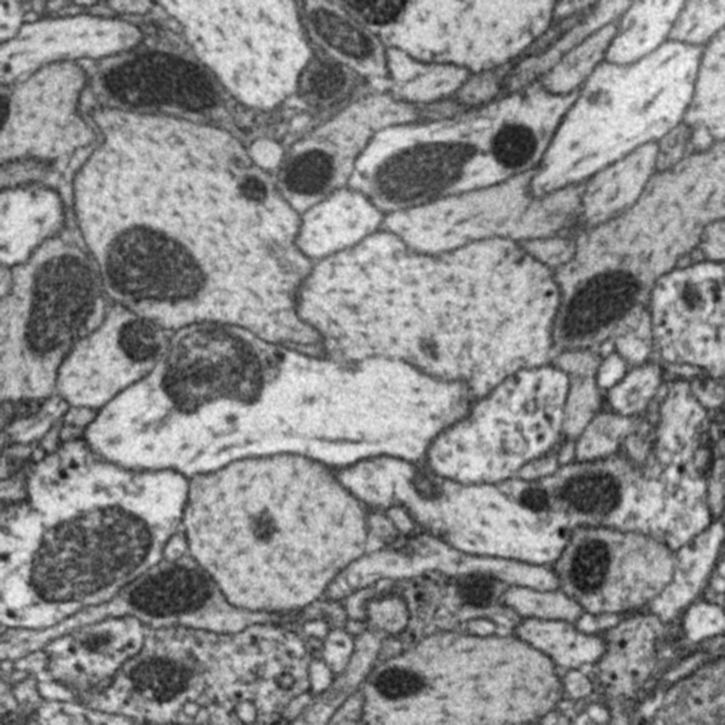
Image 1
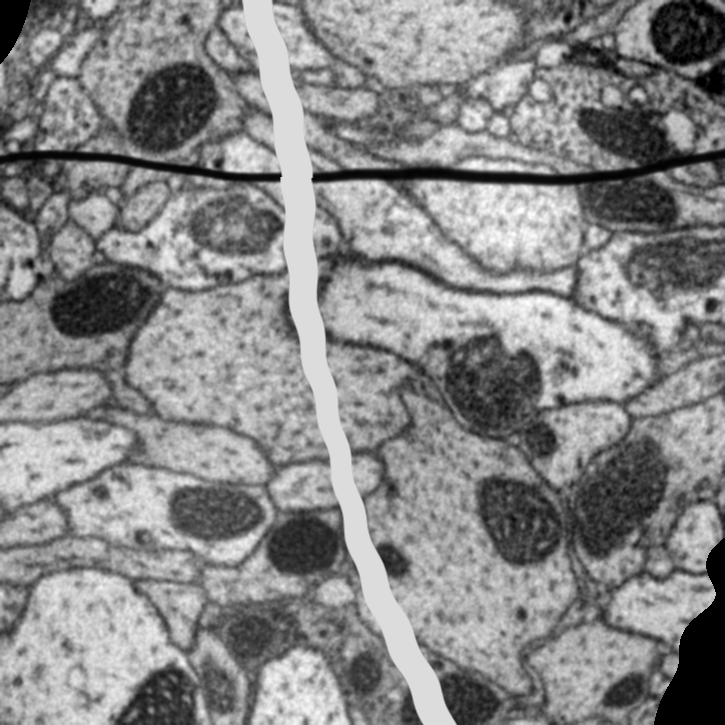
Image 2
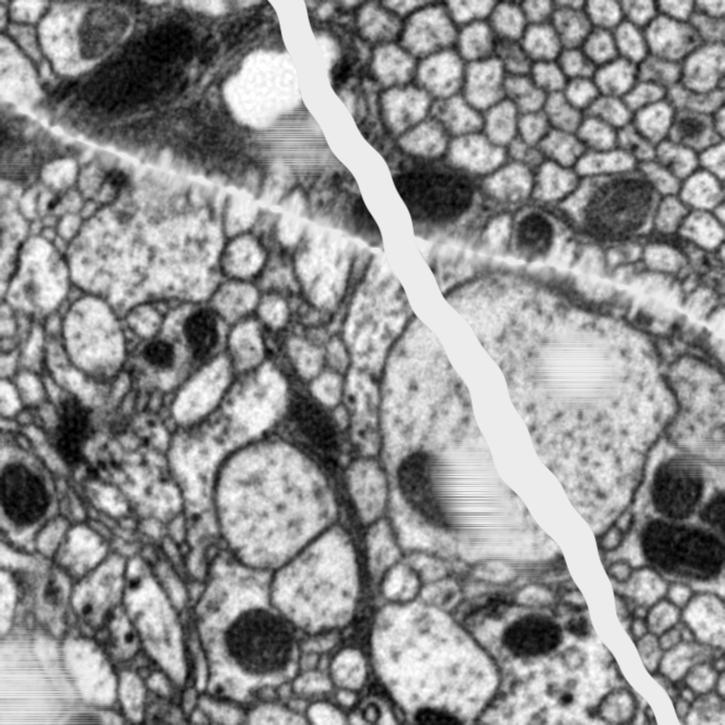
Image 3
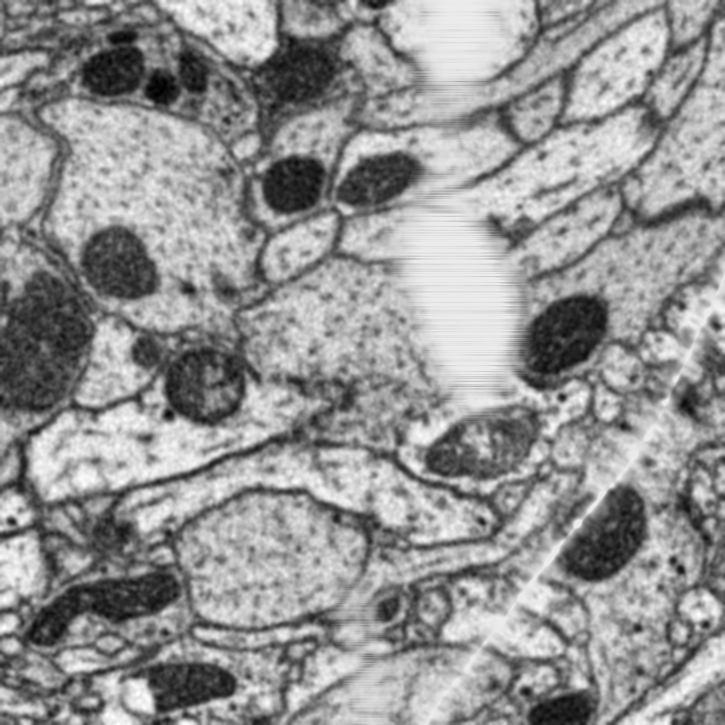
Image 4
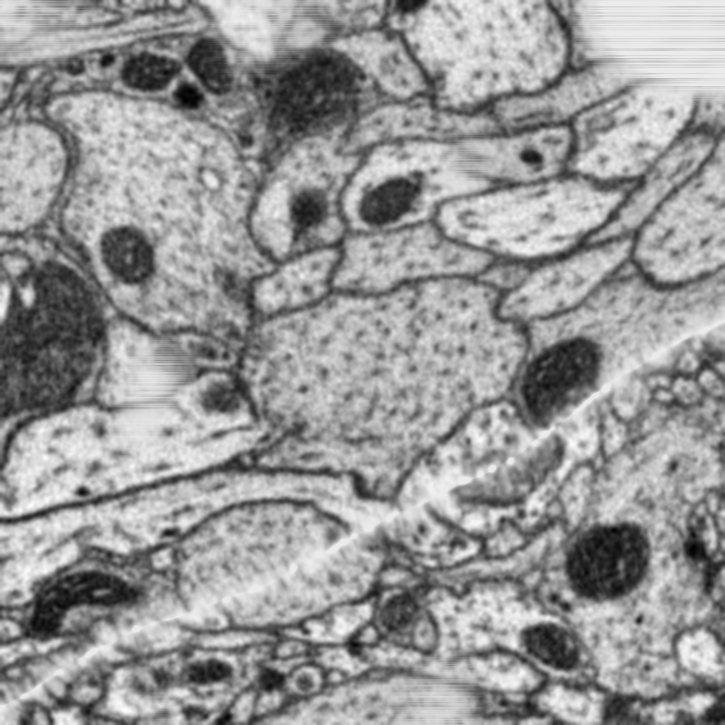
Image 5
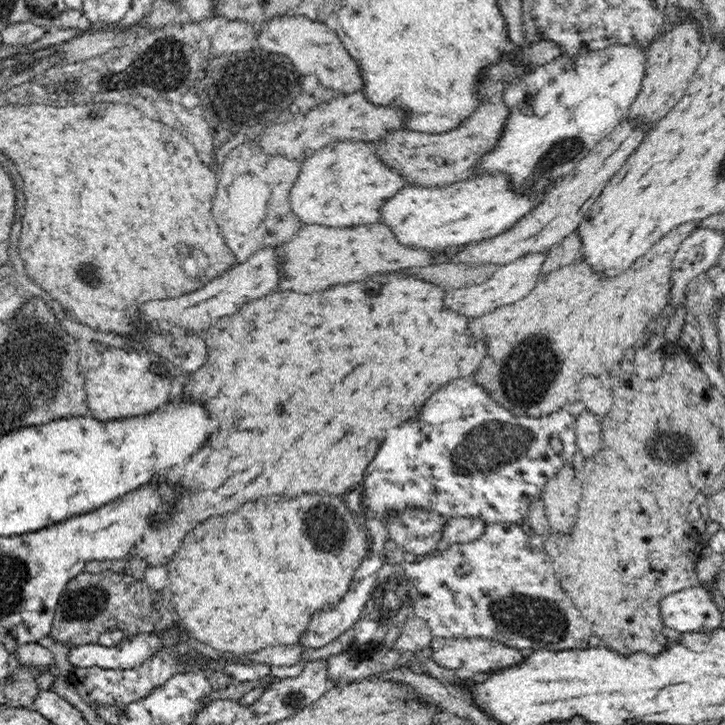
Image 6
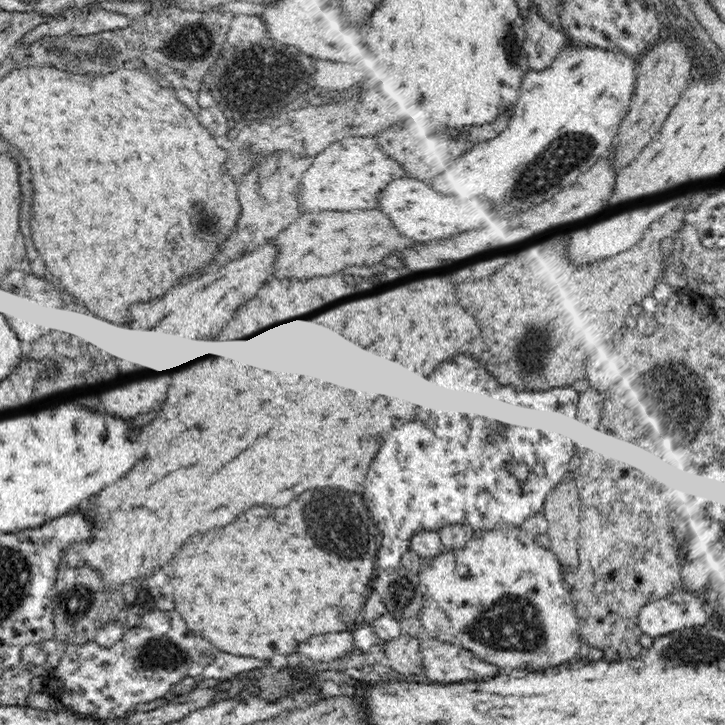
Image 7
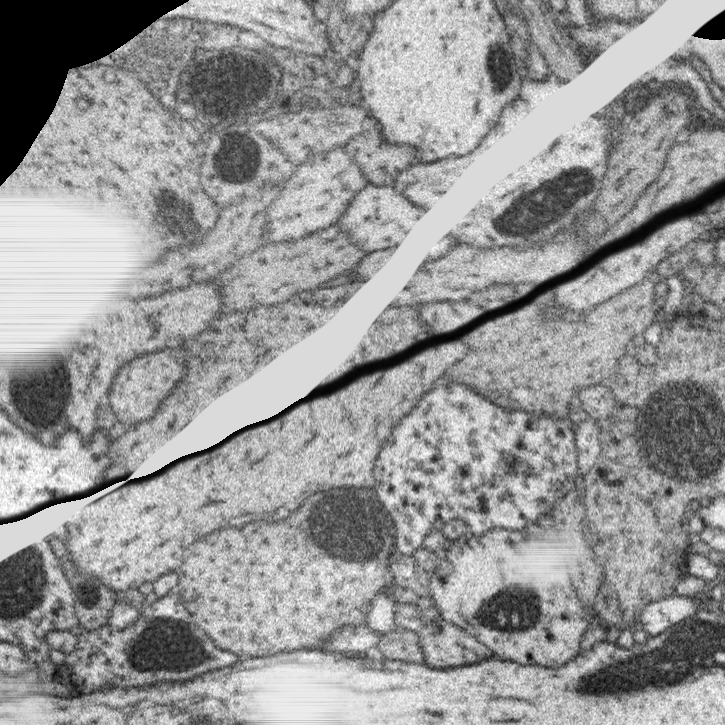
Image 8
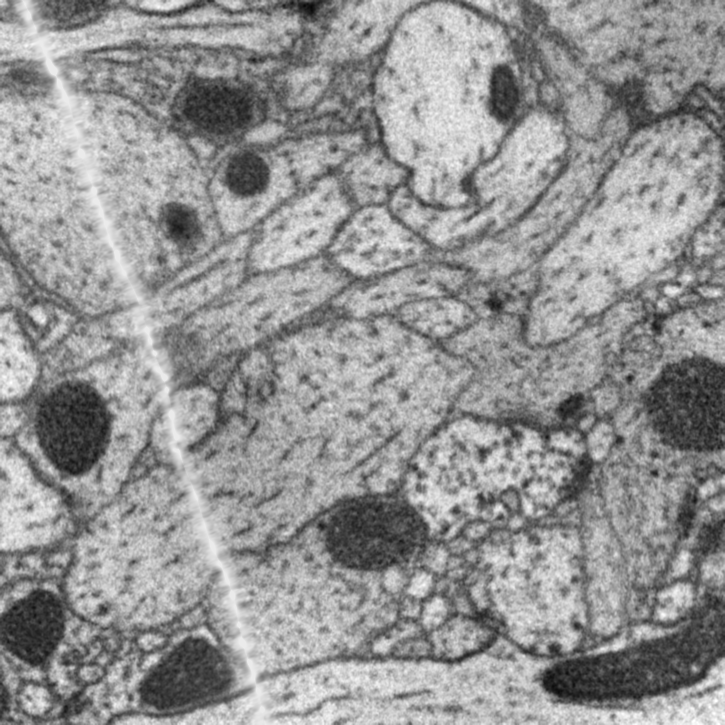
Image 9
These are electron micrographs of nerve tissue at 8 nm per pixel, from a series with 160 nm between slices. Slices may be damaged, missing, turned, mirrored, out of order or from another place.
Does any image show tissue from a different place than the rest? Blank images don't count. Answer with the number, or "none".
3

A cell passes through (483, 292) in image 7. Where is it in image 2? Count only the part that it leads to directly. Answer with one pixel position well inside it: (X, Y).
(63, 322)

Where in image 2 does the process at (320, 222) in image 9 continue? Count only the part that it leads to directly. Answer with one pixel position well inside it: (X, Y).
(135, 506)

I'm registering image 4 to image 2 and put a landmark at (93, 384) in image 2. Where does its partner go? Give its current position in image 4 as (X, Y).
(556, 246)

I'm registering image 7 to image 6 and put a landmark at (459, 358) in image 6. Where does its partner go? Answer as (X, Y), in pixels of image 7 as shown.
(468, 322)

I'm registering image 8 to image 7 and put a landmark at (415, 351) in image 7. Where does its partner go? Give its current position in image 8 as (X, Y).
(414, 371)

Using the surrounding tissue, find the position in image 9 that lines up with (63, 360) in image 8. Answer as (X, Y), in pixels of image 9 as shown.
(96, 398)

